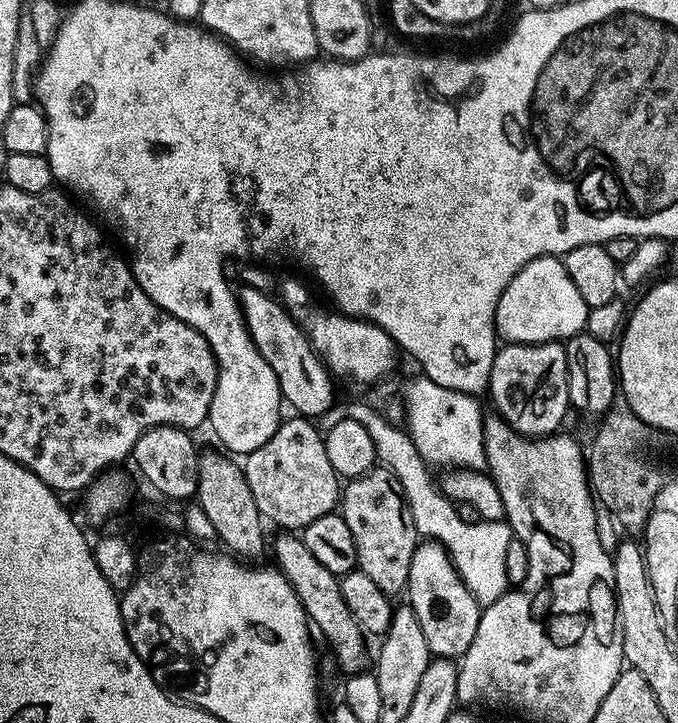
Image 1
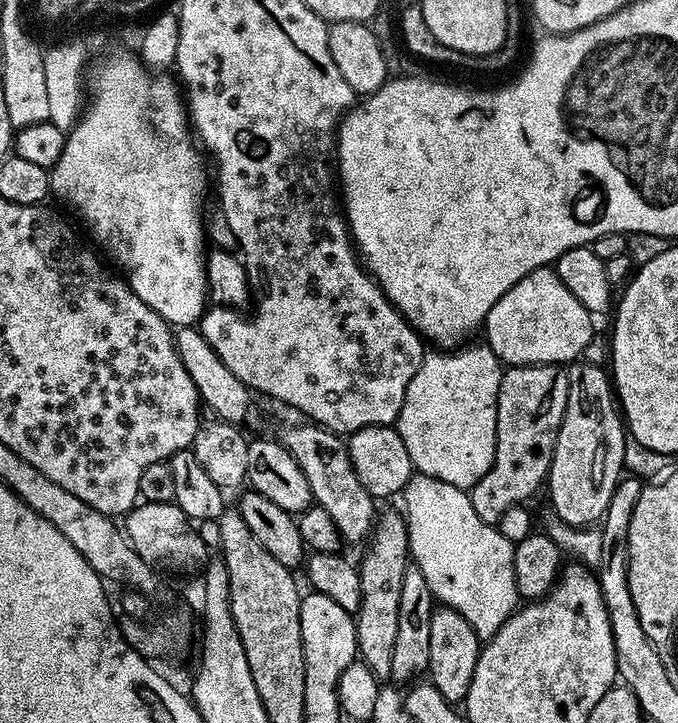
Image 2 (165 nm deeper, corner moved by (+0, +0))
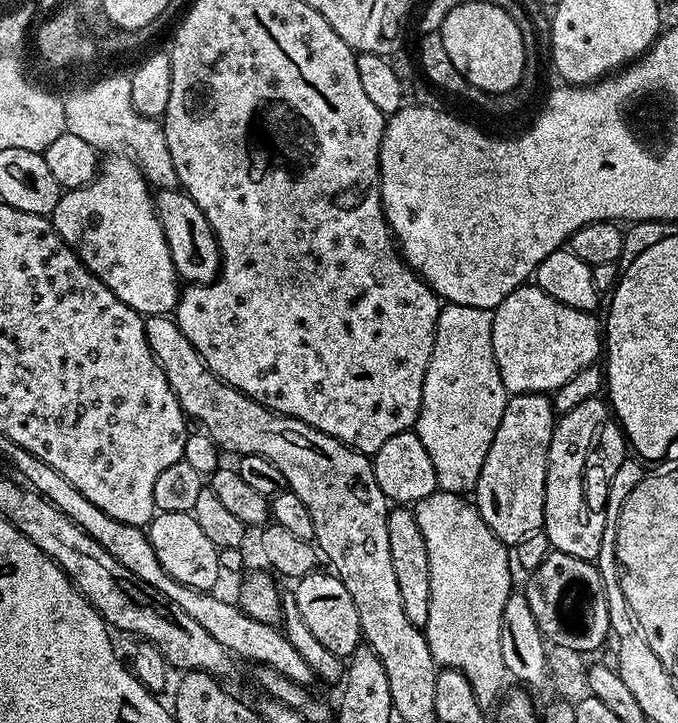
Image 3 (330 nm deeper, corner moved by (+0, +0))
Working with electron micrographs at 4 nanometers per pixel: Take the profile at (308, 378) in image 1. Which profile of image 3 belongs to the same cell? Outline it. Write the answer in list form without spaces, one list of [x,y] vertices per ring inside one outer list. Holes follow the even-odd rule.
[[[183,190],[157,191],[154,196],[154,203],[156,206],[156,217],[160,219],[160,225],[164,231],[164,241],[170,250],[170,258],[176,267],[177,277],[181,281],[188,280],[184,282],[187,282],[189,285],[211,284],[220,274],[220,243],[216,241],[216,235],[206,218],[206,214],[202,214],[202,210],[198,210],[196,203]]]

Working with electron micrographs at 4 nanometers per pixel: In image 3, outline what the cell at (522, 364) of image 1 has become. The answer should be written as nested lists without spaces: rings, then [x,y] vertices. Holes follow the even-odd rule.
[[[543,392],[509,395],[502,410],[502,422],[498,422],[494,442],[478,474],[474,503],[486,526],[506,546],[521,544],[527,536],[543,529],[548,451],[557,419],[551,399]]]

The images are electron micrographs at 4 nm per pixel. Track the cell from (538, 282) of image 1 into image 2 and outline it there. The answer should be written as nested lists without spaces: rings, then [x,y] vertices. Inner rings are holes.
[[[547,267],[526,274],[526,278],[510,286],[510,290],[506,290],[506,294],[502,294],[498,302],[494,302],[490,314],[484,319],[482,332],[488,335],[487,347],[492,349],[492,353],[499,358],[501,365],[555,364],[564,366],[569,362],[579,361],[583,357],[586,346],[594,334],[592,320],[594,320],[593,313],[588,312],[586,306],[582,306],[582,302],[578,302],[578,298],[570,294],[570,290],[566,290],[562,278],[558,278],[555,270]]]

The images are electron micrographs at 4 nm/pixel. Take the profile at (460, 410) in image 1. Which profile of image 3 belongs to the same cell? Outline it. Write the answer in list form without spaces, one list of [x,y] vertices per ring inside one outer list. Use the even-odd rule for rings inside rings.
[[[445,303],[436,323],[434,350],[414,429],[434,462],[439,491],[468,494],[475,489],[509,395],[492,349],[492,312],[478,306]]]

